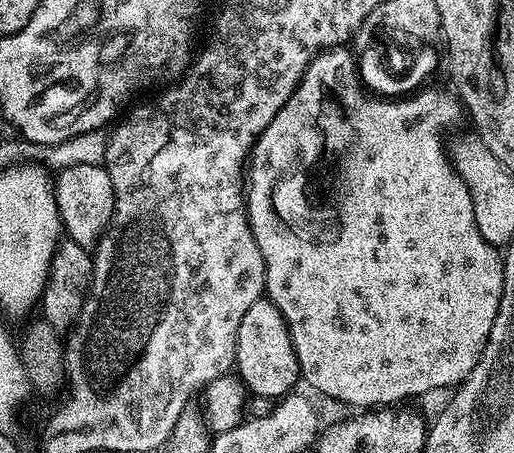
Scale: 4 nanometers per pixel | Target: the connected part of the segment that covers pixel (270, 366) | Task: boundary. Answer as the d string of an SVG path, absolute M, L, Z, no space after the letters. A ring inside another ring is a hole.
M263 296L244 312L240 328L236 332L236 356L234 357L237 377L253 397L263 400L281 400L299 385L298 361L292 348L292 336L280 308Z

